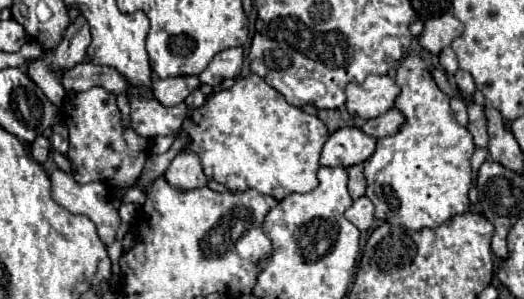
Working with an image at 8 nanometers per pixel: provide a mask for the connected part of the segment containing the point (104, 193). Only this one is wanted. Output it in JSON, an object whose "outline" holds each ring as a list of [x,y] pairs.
{"outline":[[[55,169],[51,173],[53,199],[75,215],[89,217],[105,245],[115,241],[121,219],[111,203],[111,193],[103,183],[77,183],[73,175]]]}

